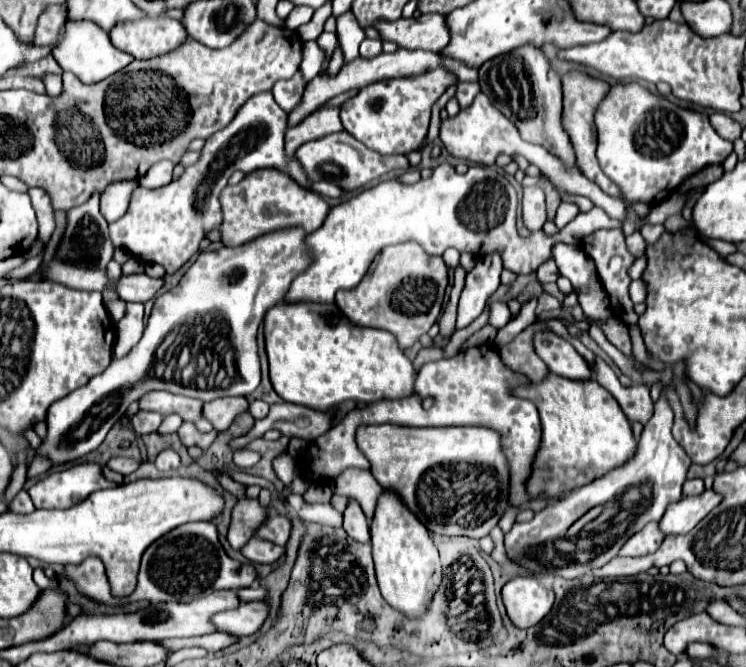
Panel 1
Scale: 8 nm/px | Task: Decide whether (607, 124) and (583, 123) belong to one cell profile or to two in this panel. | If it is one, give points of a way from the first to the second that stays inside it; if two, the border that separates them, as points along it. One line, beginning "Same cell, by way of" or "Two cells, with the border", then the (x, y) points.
Two cells, with the border (611, 85), (607, 98), (600, 102), (600, 107), (596, 110), (595, 123), (598, 137), (596, 158), (604, 174), (620, 187), (623, 197), (630, 201)

